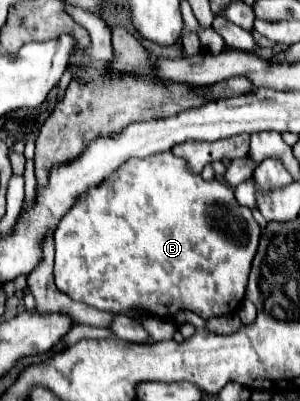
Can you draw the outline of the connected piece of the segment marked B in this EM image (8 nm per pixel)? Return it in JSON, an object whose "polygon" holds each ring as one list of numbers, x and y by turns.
{"polygon":[[171,151,169,153,157,153,149,159,129,159,129,163,123,163,109,179,105,179,103,183,99,183,95,187,89,187,85,197,77,199,73,203,73,207,59,221,57,231,55,231,55,249,57,249,57,253,55,253,55,285,65,295,69,295,71,299,81,301,81,303,91,305,91,307,101,309,101,311,123,313,127,309,139,309,141,307,141,311,165,317,165,315,175,315,179,309,185,309,185,311,197,313,201,319,221,317,221,315,237,311,239,303,245,299,247,277,251,271,253,255,255,255,257,245,259,245,259,235,261,235,261,229,255,223,251,209,237,205,229,185,223,185,217,179,203,181,201,175,193,175,193,173,185,171,185,161,177,159]]}

